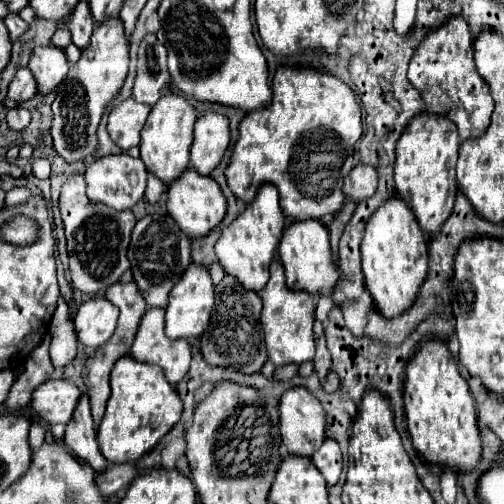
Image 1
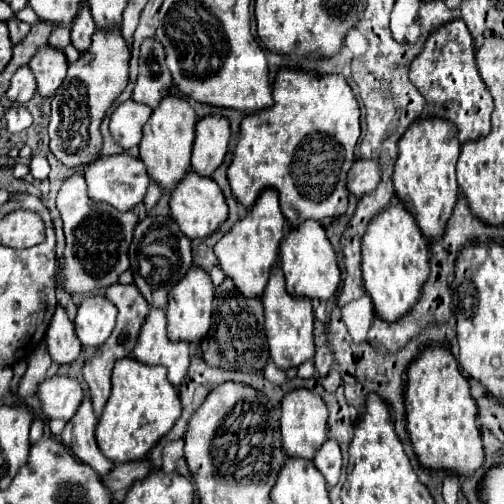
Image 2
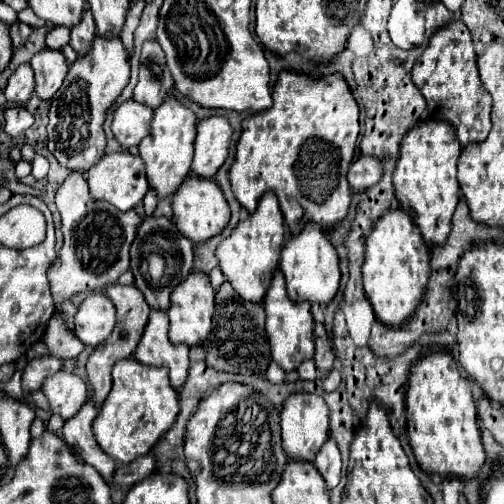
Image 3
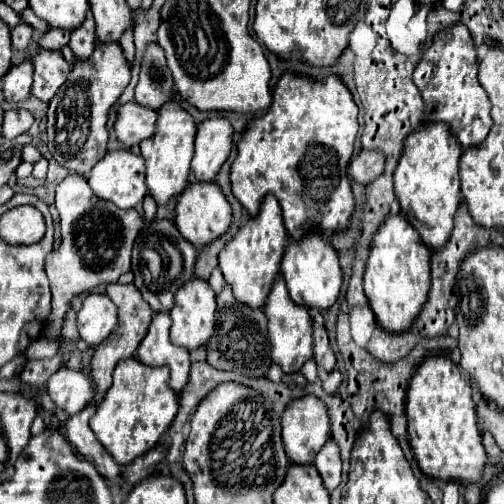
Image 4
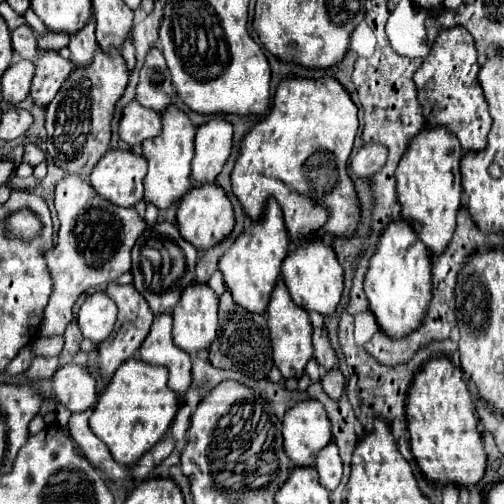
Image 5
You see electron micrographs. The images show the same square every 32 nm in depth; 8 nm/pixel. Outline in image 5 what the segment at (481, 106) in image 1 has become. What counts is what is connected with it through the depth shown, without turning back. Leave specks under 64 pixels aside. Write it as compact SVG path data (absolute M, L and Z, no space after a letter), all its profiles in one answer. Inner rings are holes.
M454 26L438 34L436 42L430 48L430 54L414 72L414 84L424 106L426 122L430 126L446 126L452 134L458 136L464 152L482 150L486 146L486 136L492 124L488 102L478 82L478 70L478 52L470 32L464 26Z

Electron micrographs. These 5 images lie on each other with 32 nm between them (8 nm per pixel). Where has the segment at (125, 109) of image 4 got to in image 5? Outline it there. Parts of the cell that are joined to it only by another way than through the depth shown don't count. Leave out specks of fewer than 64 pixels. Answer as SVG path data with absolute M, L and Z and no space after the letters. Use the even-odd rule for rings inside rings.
M136 100L126 104L118 122L118 136L122 142L134 146L146 138L160 134L160 112L140 106Z

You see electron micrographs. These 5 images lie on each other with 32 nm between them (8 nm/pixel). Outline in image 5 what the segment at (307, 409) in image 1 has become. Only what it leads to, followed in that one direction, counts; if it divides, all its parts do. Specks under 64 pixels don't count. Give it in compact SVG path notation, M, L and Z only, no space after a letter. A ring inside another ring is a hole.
M312 398L294 404L284 414L282 436L294 466L314 466L318 452L332 440L324 406Z

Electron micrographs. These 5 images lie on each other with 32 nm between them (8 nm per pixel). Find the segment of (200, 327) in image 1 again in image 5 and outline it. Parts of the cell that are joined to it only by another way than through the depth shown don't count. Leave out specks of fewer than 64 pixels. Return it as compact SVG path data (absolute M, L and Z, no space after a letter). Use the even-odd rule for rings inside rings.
M190 284L172 310L172 340L186 352L206 350L218 330L218 296L206 284Z

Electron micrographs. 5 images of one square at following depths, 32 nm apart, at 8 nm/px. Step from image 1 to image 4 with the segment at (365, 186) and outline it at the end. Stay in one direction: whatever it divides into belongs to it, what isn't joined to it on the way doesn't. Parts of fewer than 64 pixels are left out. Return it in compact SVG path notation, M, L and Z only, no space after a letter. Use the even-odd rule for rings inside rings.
M362 150L348 168L348 178L350 182L368 186L372 184L380 172L384 170L384 154L376 152L376 150Z

